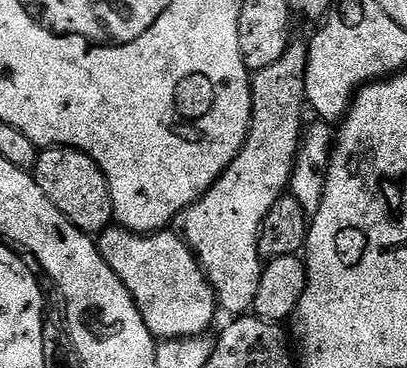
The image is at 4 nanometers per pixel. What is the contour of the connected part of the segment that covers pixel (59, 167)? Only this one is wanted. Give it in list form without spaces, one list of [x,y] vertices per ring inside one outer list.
[[[54,146],[38,151],[37,165],[32,177],[39,190],[47,194],[50,202],[69,219],[80,232],[100,234],[114,223],[113,203],[107,186],[107,178],[101,168],[85,152],[77,148]]]

